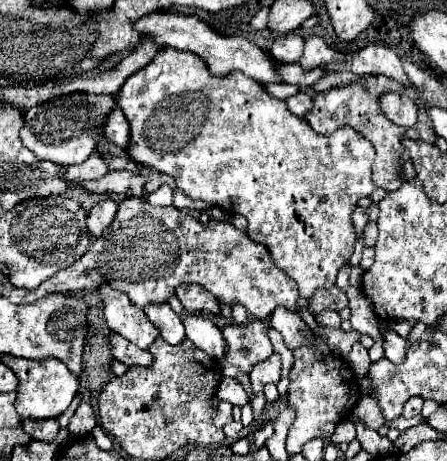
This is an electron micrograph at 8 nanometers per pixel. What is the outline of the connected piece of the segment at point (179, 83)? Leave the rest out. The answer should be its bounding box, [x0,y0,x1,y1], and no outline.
[116,48,376,298]

